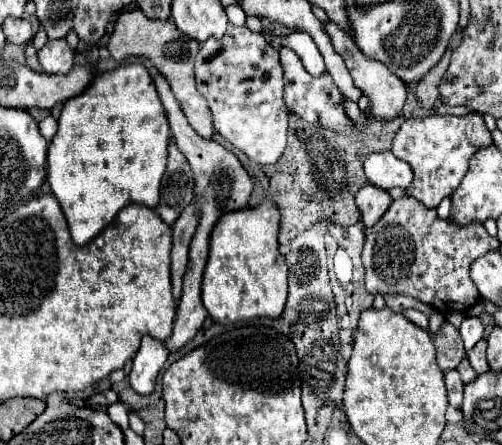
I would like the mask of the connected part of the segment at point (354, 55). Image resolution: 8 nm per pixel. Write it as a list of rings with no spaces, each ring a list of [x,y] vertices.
[[[327,21],[325,31],[329,31],[329,37],[333,39],[333,49],[345,59],[345,65],[347,65],[355,85],[361,89],[363,95],[367,95],[371,99],[371,115],[377,121],[393,121],[401,113],[401,109],[403,109],[403,105],[407,101],[407,85],[401,79],[397,79],[391,71],[387,71],[387,67],[383,63],[367,59],[361,53],[361,49],[353,43],[351,35],[347,35],[347,31],[341,31],[335,23]]]

